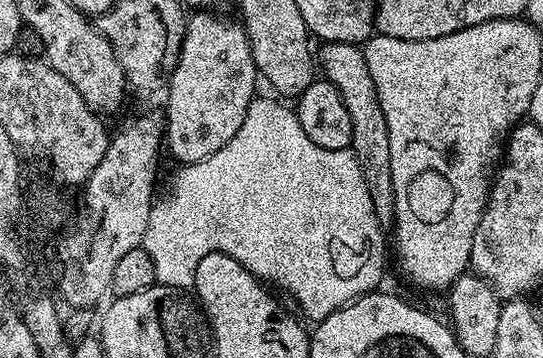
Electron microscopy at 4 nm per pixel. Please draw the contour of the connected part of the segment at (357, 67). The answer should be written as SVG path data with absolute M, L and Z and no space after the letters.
M344 42L323 43L322 49L317 49L316 60L320 65L321 75L344 98L344 104L348 106L349 117L352 118L352 142L350 148L360 162L360 170L364 174L364 182L368 182L368 192L372 194L372 206L379 218L393 217L396 206L396 190L392 190L392 150L388 150L388 122L384 118L384 110L380 106L378 97L378 84L372 78L368 70L366 53L357 44L345 44Z

